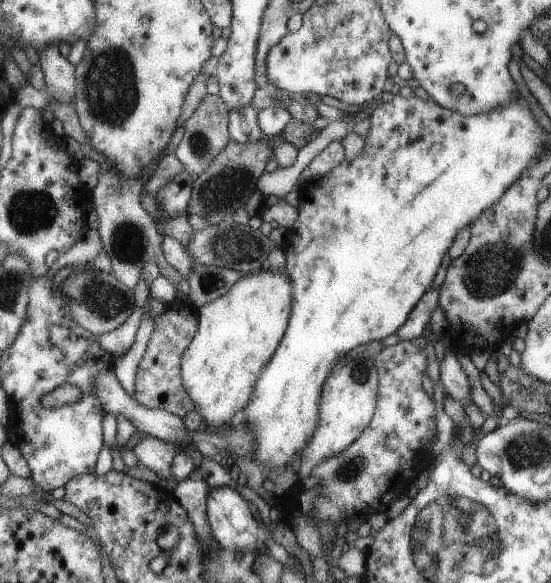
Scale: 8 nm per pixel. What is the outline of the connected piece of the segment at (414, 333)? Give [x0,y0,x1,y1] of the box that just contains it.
[396,288,438,340]

